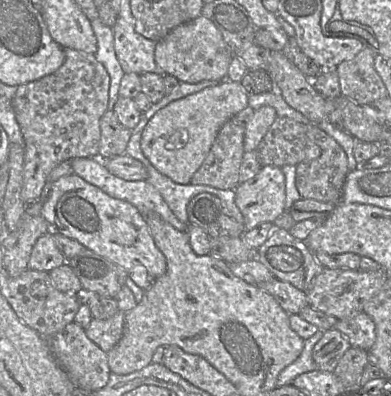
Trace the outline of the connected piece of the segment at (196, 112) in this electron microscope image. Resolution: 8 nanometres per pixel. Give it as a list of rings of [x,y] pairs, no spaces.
[[[222,80],[218,85],[207,87],[169,103],[148,122],[141,137],[141,149],[151,164],[163,175],[178,184],[189,184],[191,178],[207,157],[221,127],[248,106],[248,93],[240,82]]]

